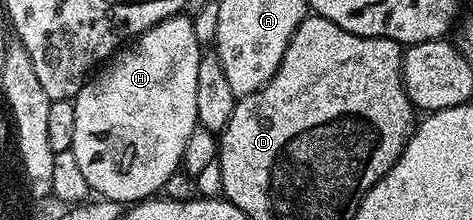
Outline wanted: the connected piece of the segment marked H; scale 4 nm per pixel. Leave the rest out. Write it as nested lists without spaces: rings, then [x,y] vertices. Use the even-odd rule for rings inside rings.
[[[186,16],[166,18],[164,22],[159,22],[153,28],[149,28],[130,44],[124,45],[122,48],[116,50],[103,63],[98,73],[75,93],[73,101],[75,103],[77,117],[75,117],[73,123],[73,144],[70,150],[74,156],[77,156],[78,167],[81,168],[82,175],[85,176],[85,180],[88,182],[90,189],[100,199],[107,199],[122,204],[134,204],[144,201],[152,196],[158,195],[164,189],[166,181],[180,169],[183,161],[183,153],[185,152],[185,144],[188,143],[189,138],[193,135],[199,121],[199,117],[197,116],[197,64],[199,63],[200,53],[201,44],[195,35],[194,21]]]

